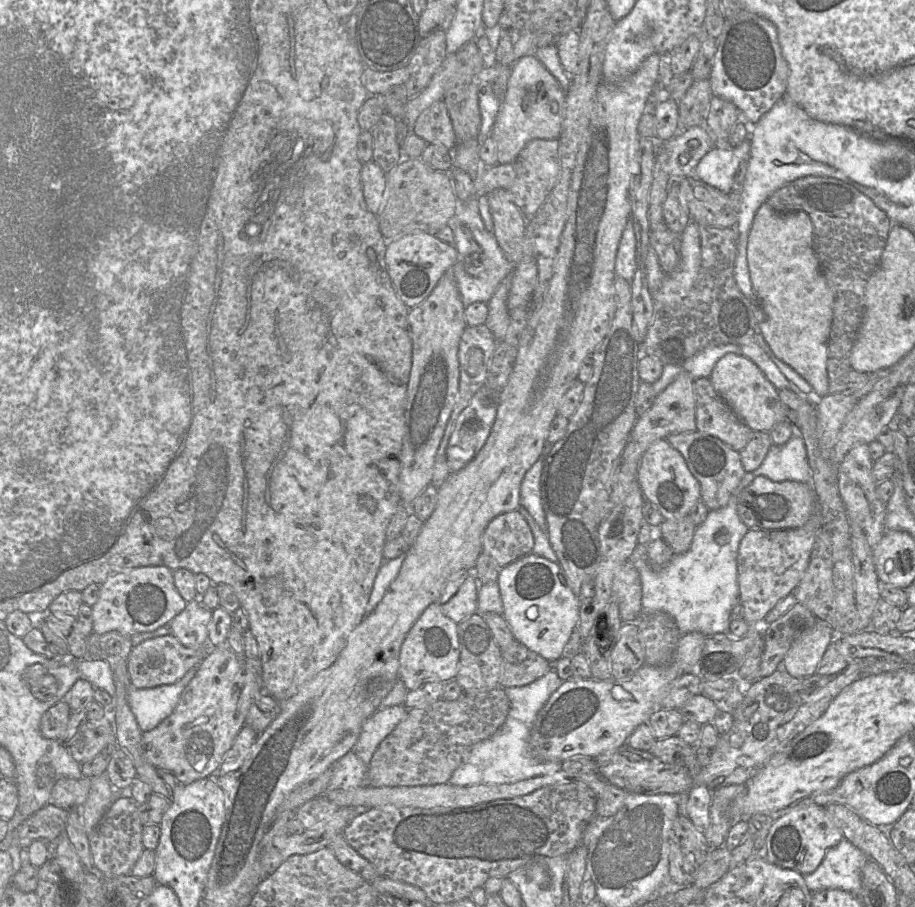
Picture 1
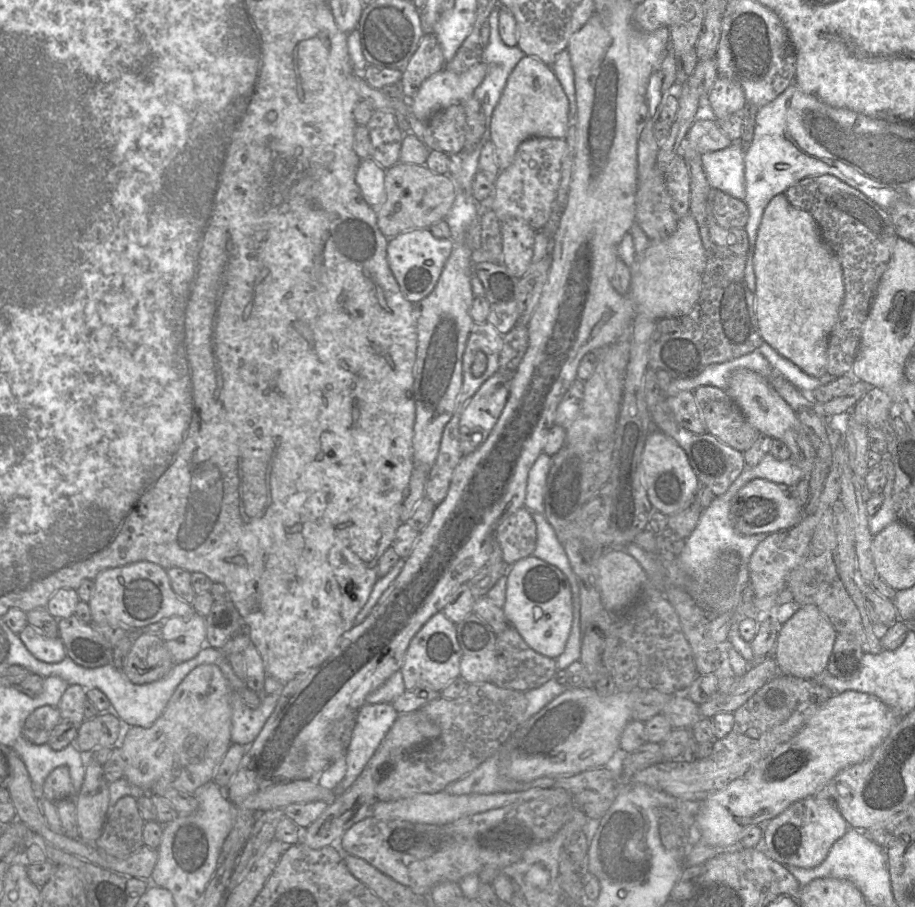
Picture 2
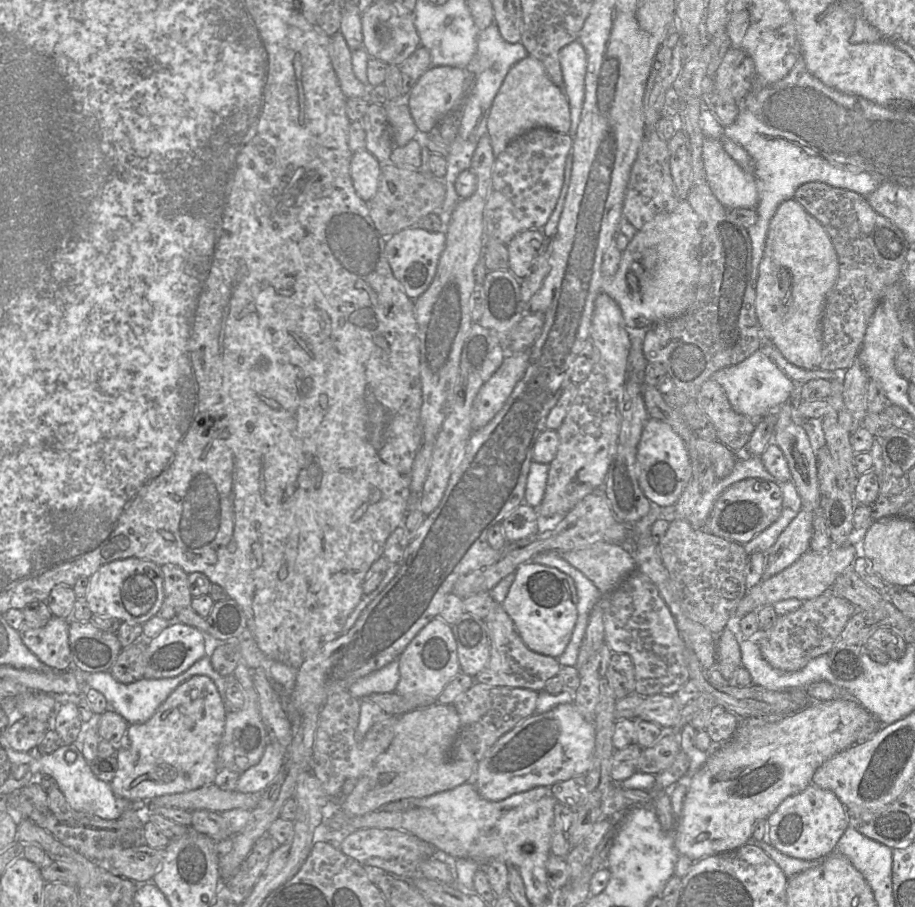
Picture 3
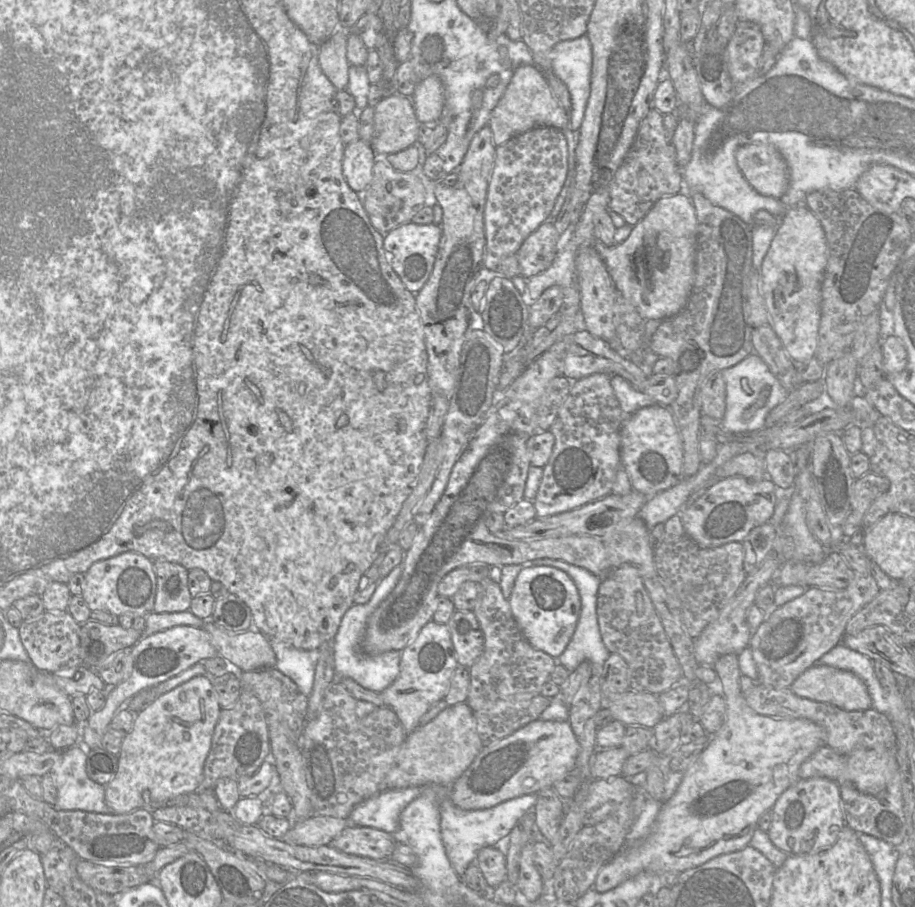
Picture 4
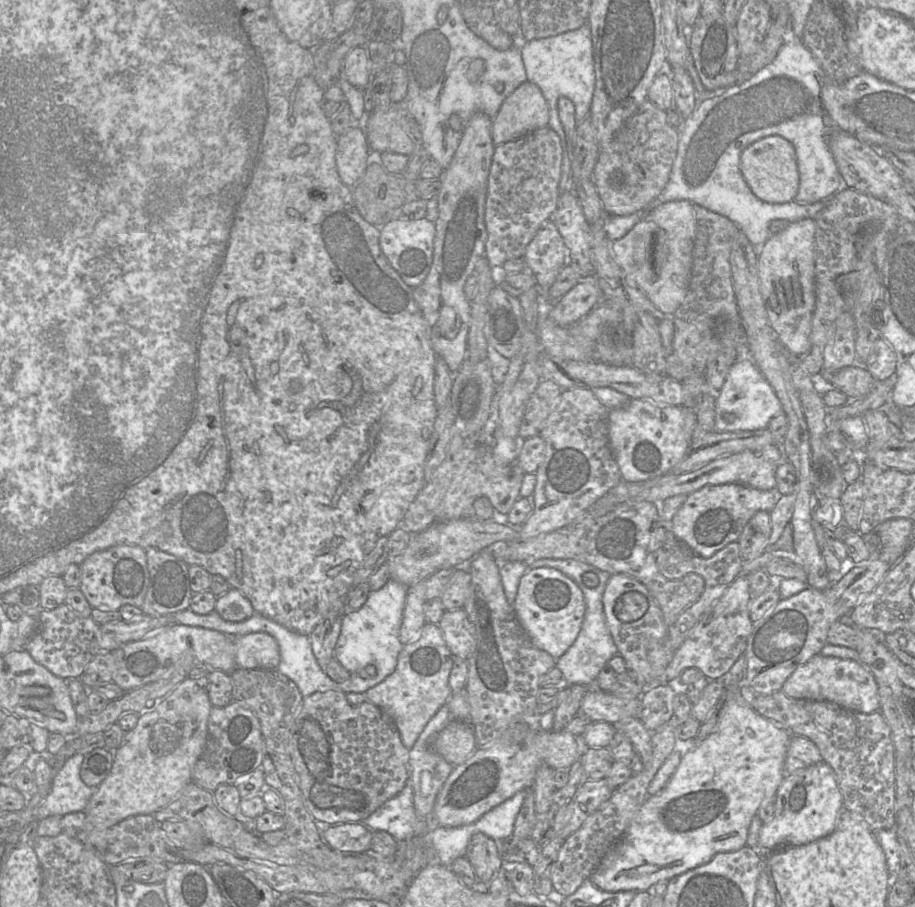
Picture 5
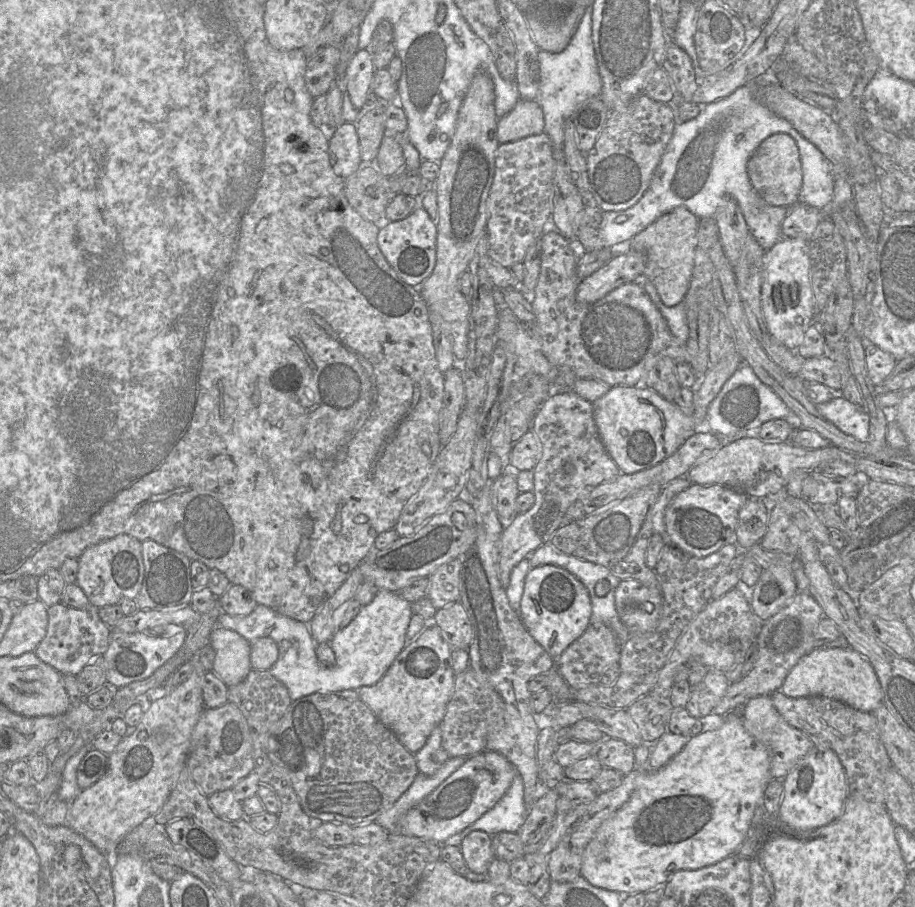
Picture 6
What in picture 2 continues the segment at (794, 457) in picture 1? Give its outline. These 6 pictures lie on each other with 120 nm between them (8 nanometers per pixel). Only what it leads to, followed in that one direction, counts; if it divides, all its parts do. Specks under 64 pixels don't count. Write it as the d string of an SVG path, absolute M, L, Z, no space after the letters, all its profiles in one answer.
M768 453L756 466L745 467L728 489L731 489L730 495L735 496L745 484L756 478L793 487L805 477L792 459L778 460Z

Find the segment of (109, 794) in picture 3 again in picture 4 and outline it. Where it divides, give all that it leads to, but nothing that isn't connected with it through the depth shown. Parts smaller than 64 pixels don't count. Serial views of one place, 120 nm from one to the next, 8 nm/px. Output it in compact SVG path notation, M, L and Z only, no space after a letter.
M72 746L63 750L59 759L53 764L49 774L58 792L53 808L113 814L105 802L105 786L92 781L86 773L87 754L88 751Z

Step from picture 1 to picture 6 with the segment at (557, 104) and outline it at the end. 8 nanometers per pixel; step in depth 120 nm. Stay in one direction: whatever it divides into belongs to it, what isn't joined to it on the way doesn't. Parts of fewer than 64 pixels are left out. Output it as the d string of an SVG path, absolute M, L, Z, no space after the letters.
M520 99L515 107L497 121L499 144L517 141L544 132L544 115L539 102Z

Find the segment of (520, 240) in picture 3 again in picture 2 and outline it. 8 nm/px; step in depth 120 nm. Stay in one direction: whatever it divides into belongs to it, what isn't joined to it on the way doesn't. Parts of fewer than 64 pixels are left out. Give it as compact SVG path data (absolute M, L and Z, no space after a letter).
M509 218L501 222L501 262L515 277L523 277L531 265L536 232L521 219Z

